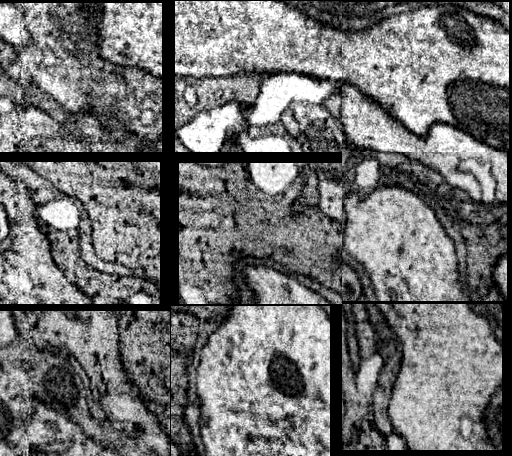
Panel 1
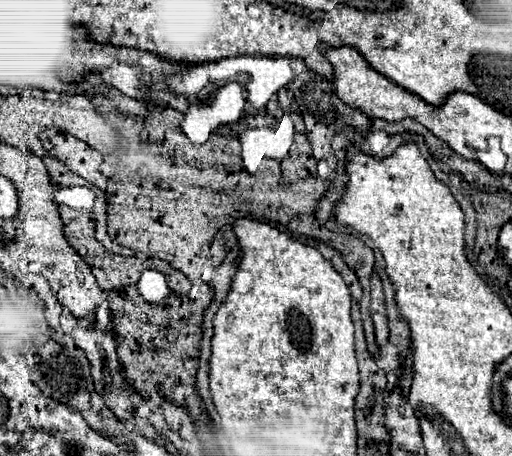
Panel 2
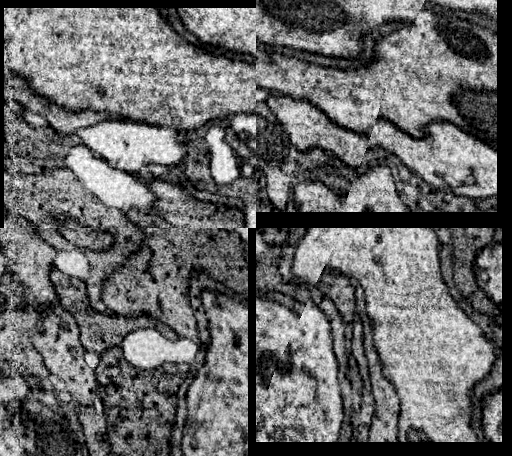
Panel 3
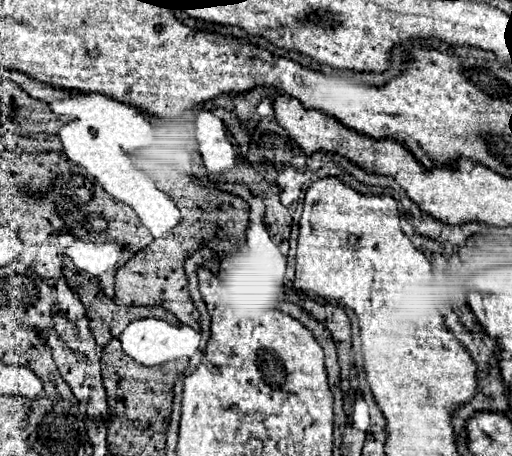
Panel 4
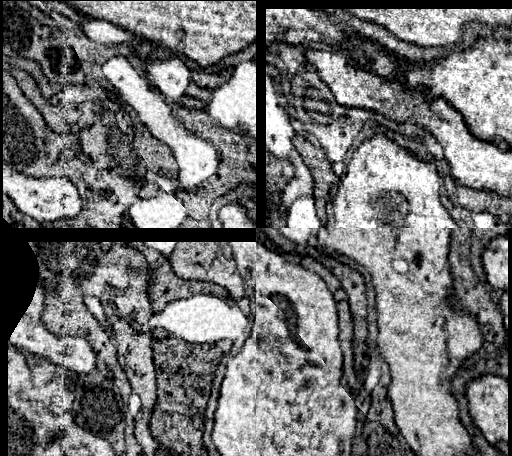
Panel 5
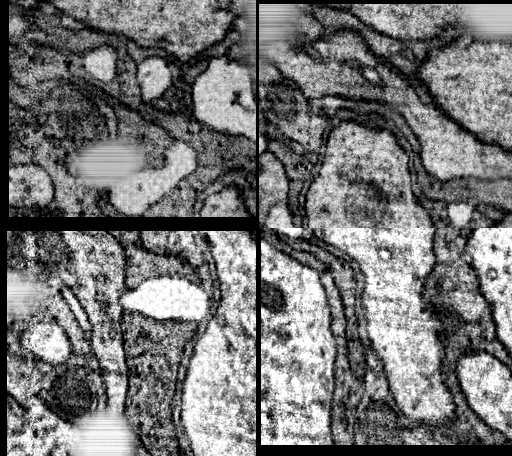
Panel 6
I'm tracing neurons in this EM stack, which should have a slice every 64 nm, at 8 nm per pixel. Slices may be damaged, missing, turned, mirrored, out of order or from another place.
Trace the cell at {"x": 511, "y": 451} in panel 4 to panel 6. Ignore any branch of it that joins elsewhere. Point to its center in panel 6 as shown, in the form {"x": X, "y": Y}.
{"x": 496, "y": 398}

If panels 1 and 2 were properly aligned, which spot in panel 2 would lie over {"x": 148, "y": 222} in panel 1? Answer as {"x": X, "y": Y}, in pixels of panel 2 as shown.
{"x": 156, "y": 199}

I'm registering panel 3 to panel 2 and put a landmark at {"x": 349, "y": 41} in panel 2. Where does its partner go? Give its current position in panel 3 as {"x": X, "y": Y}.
{"x": 307, "y": 92}

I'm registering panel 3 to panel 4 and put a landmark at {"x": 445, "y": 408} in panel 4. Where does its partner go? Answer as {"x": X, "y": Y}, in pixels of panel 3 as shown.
{"x": 449, "y": 382}

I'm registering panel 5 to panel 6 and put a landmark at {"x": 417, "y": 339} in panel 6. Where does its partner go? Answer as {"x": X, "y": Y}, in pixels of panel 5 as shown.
{"x": 422, "y": 355}

